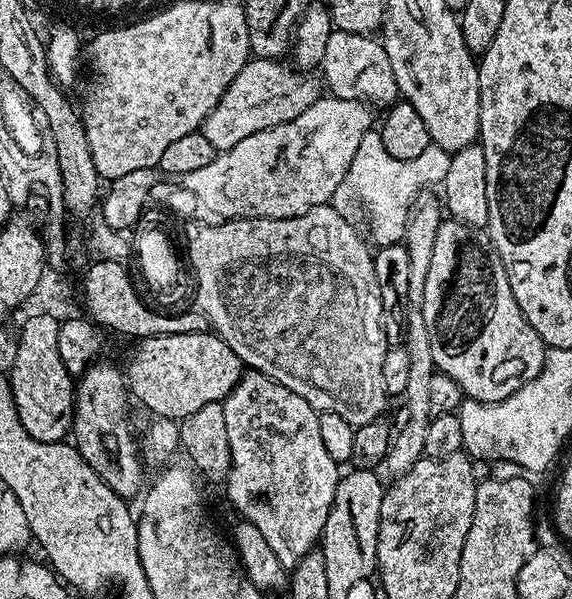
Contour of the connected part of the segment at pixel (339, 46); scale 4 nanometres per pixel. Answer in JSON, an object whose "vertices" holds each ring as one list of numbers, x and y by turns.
{"vertices":[[332,28,329,43,325,43,321,77,326,88,327,85,331,88,328,89,330,96,343,100,376,101,382,107,387,107,399,97,397,79,393,79,393,63,389,63,389,55,385,55,382,40,366,33,350,33]]}

